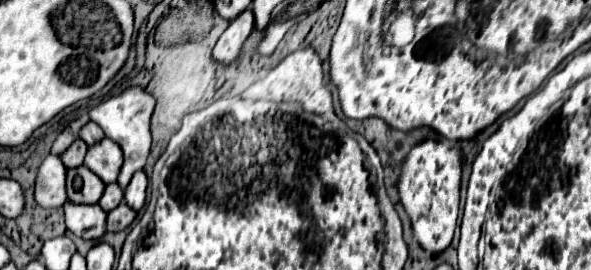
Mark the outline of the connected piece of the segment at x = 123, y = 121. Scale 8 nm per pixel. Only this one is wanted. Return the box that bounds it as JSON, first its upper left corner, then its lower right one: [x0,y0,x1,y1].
[88,86,156,188]

